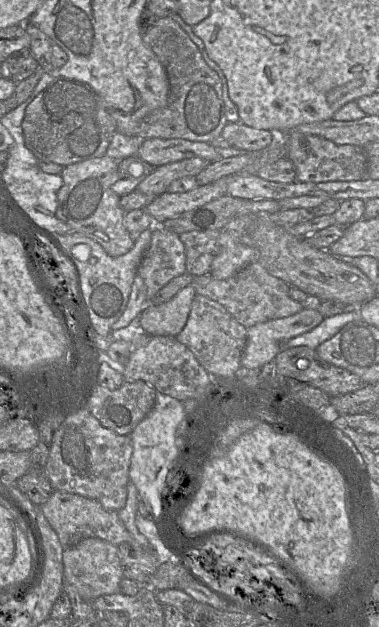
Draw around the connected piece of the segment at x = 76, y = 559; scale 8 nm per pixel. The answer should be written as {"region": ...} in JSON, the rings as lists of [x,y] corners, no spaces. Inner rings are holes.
{"region":[[[97,537],[84,538],[73,546],[65,547],[63,571],[64,579],[87,601],[93,601],[101,595],[117,593],[123,579],[118,547]]]}

